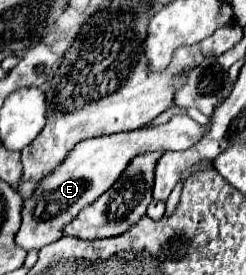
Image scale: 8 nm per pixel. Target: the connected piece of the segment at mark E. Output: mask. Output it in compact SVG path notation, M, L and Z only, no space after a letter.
M174 115L168 123L160 127L142 127L130 133L116 133L80 141L56 169L42 177L36 191L28 199L24 199L22 223L20 231L16 233L16 245L32 251L42 249L50 241L56 241L56 237L62 237L62 227L70 223L82 207L90 205L90 201L96 201L106 189L110 189L110 185L120 177L122 169L126 169L132 157L136 157L138 153L146 153L146 149L184 151L196 145L208 129L208 125L200 125L188 115Z

